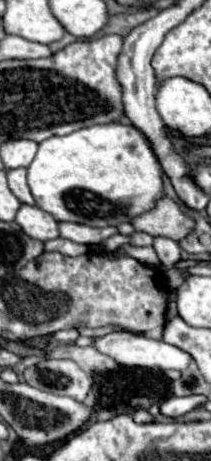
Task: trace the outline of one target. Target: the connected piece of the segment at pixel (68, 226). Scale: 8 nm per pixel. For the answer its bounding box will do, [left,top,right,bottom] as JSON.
[60,222,118,246]

